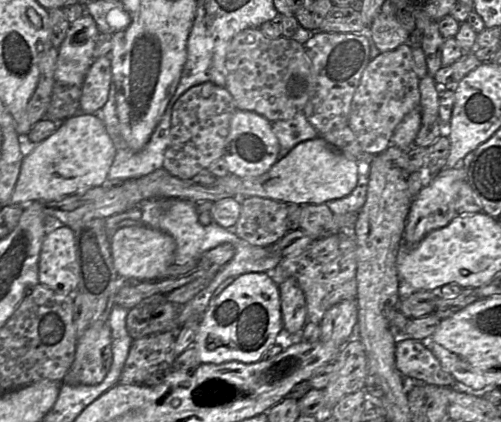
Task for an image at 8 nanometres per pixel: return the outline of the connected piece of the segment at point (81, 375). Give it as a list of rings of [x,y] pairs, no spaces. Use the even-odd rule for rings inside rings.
[[[96,321],[78,339],[74,361],[62,382],[68,385],[98,385],[107,376],[112,363],[109,323]]]

